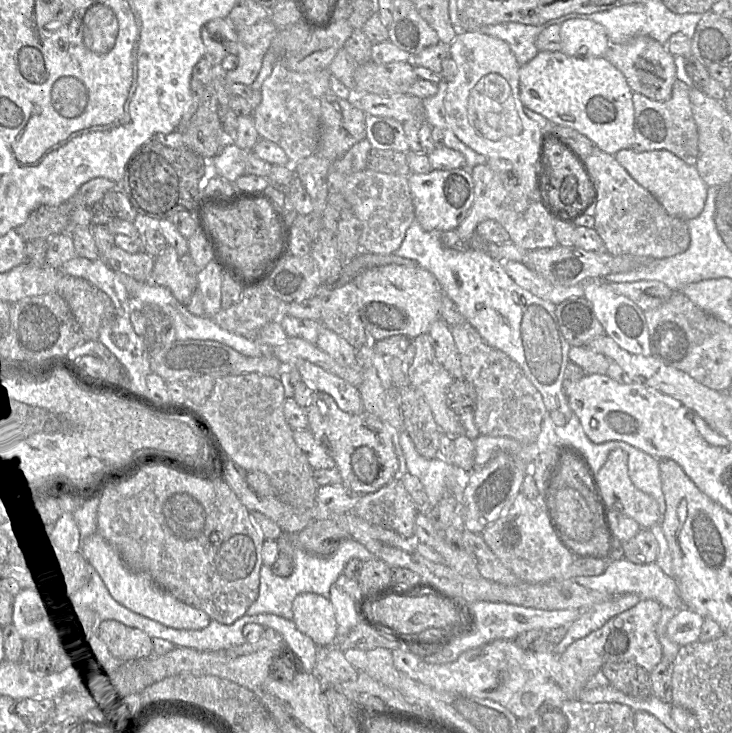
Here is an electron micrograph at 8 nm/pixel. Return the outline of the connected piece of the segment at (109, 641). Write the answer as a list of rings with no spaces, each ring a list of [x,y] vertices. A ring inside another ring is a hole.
[[[116,620],[100,621],[97,636],[113,660],[133,661],[154,655],[152,638]]]

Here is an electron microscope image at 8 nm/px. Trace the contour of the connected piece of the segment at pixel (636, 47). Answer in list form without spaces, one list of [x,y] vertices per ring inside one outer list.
[[[640,35],[624,43],[610,43],[603,56],[624,75],[633,93],[642,94],[654,101],[665,101],[671,96],[677,76],[674,57],[666,44]]]

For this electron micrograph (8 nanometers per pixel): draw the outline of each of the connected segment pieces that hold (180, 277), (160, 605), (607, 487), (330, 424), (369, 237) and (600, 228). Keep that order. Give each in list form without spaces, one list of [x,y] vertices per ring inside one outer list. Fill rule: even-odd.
[[[172,246],[155,257],[150,282],[167,288],[183,305],[188,305],[198,285],[198,268],[188,254],[179,254]]]
[[[96,532],[82,541],[81,554],[98,573],[110,595],[127,609],[175,629],[201,630],[209,625],[211,618],[204,611],[178,600],[173,595],[159,587],[147,574],[130,569],[124,563],[116,549],[99,533]]]
[[[612,450],[595,477],[609,511],[633,519],[642,529],[660,524],[656,500],[633,485],[627,472],[627,458],[622,450]]]
[[[316,391],[305,407],[308,429],[315,440],[334,459],[336,468],[342,477],[343,485],[359,494],[373,493],[387,485],[398,476],[399,460],[395,452],[392,435],[388,426],[372,413],[349,414],[342,411],[332,396]]]
[[[330,163],[330,172],[328,174],[328,190],[329,193],[340,193],[344,196],[344,198],[349,202],[351,205],[351,209],[354,212],[355,216],[359,219],[361,222],[361,236],[360,236],[360,248],[362,251],[368,251],[370,253],[375,254],[392,254],[395,253],[395,251],[400,247],[407,229],[410,227],[412,222],[415,219],[415,212],[414,212],[414,205],[412,202],[412,197],[410,193],[410,188],[408,184],[408,177],[407,176],[400,176],[400,175],[394,175],[394,174],[385,174],[380,172],[375,172],[370,169],[364,169],[362,171],[358,171],[352,174],[343,174],[341,172],[335,172],[331,171],[331,163]]]
[[[596,150],[583,158],[598,186],[593,228],[602,239],[606,252],[661,259],[688,248],[690,233],[687,220],[668,214],[656,198],[628,174],[614,155]]]

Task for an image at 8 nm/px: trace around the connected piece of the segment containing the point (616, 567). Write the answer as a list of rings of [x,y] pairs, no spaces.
[[[623,558],[618,561],[609,561],[606,570],[598,576],[579,576],[571,579],[590,590],[606,592],[610,595],[637,594],[642,599],[652,599],[662,606],[662,612],[656,624],[657,639],[661,639],[664,630],[671,617],[674,617],[678,609],[684,607],[680,598],[676,581],[673,577],[667,576],[654,562],[645,565],[634,564]]]

